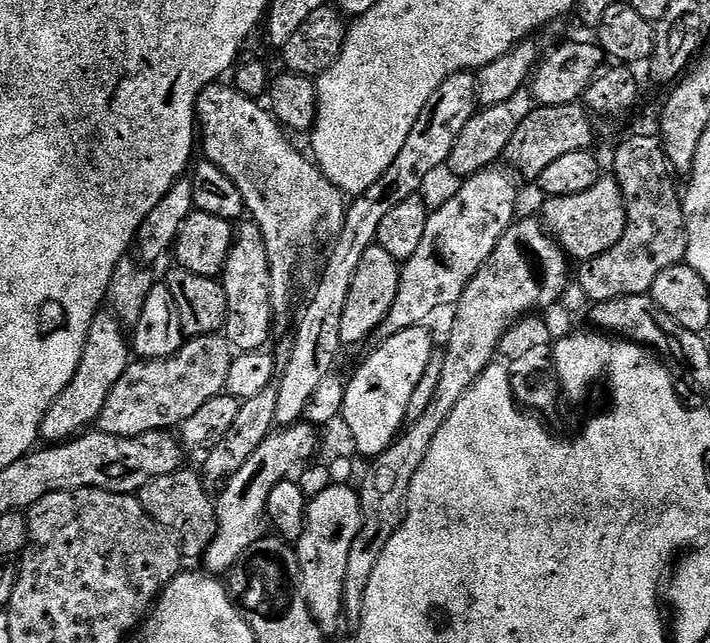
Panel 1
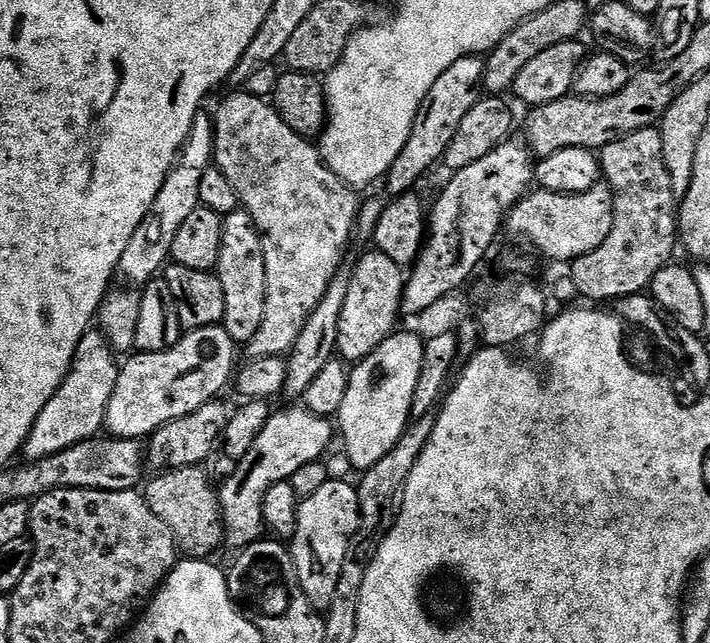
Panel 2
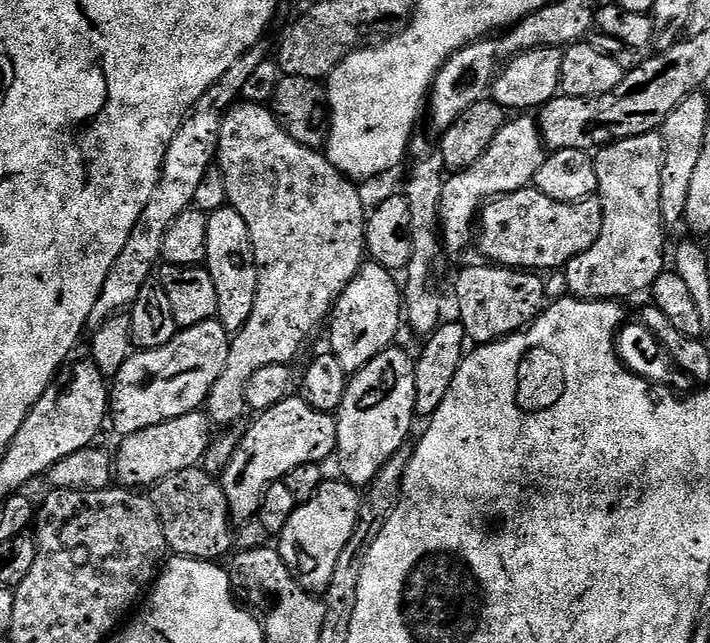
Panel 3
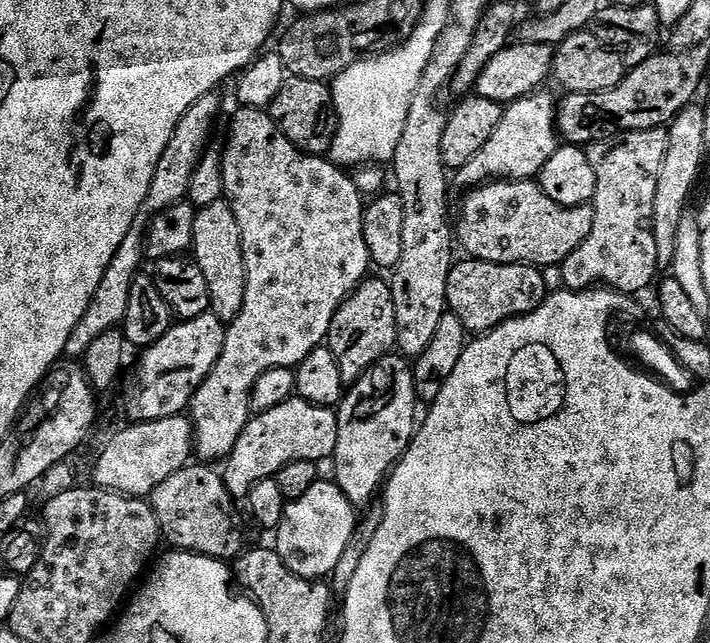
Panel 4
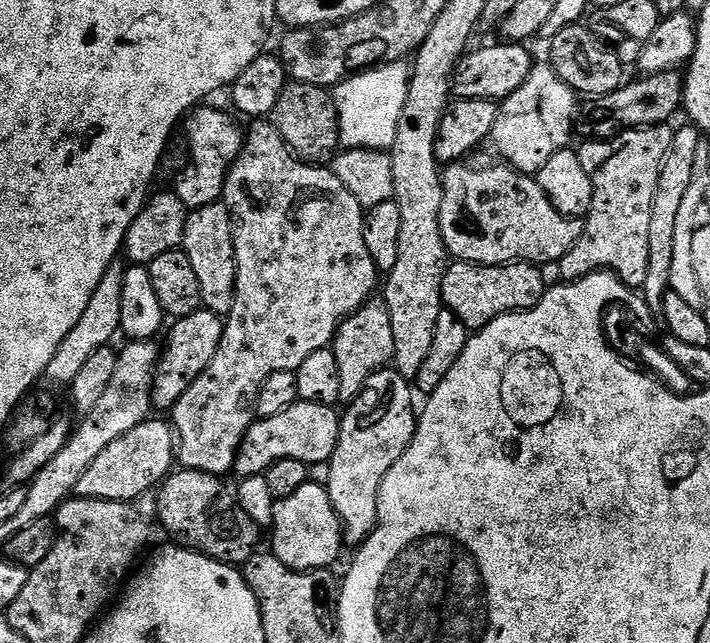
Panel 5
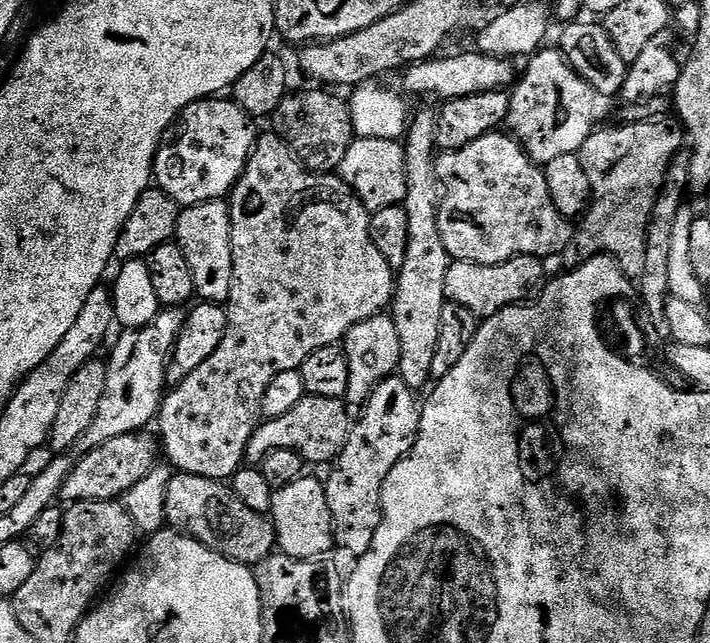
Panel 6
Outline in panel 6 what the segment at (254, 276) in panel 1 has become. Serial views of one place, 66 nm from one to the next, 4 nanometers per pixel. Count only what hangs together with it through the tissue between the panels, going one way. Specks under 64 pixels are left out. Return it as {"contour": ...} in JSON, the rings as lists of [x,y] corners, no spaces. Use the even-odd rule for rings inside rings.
{"contour":[[[227,199],[211,200],[210,202],[198,202],[181,207],[175,239],[178,241],[182,254],[186,254],[186,263],[190,265],[190,275],[194,277],[194,290],[196,296],[205,304],[227,305],[230,298],[230,282],[234,282],[234,250],[232,249],[232,210]]]}

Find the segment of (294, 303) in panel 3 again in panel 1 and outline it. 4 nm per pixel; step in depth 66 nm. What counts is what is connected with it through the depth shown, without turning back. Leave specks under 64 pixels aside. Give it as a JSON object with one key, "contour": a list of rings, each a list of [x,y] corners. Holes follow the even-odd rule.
{"contour":[[[217,82],[206,86],[196,98],[196,118],[199,139],[204,139],[207,163],[218,166],[242,194],[247,215],[251,223],[260,228],[264,249],[268,255],[268,289],[270,290],[271,311],[280,316],[288,312],[292,295],[296,292],[296,271],[300,263],[319,244],[335,241],[344,225],[346,196],[335,188],[307,155],[303,156],[286,135],[285,129],[274,119],[271,111],[259,99],[242,94],[231,83]]]}

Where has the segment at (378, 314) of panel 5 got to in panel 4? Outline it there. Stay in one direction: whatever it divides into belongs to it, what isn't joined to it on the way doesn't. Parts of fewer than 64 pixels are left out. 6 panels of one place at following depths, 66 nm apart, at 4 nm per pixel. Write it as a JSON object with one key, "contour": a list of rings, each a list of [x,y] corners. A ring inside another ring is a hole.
{"contour":[[[365,278],[355,292],[345,300],[342,307],[334,314],[334,322],[330,322],[330,330],[326,347],[338,358],[338,370],[342,370],[342,382],[351,386],[360,379],[360,375],[375,366],[383,356],[389,355],[396,348],[396,315],[394,314],[394,298],[392,286],[387,279],[372,280]]]}

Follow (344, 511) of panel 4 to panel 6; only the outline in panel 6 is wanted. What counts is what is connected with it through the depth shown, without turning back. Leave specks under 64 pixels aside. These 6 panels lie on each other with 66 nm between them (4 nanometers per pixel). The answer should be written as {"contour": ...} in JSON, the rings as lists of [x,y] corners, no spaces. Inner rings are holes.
{"contour":[[[305,474],[290,482],[290,486],[275,489],[272,494],[270,519],[276,531],[276,548],[295,560],[318,560],[333,551],[336,535],[332,533],[330,506],[326,502],[325,481]]]}

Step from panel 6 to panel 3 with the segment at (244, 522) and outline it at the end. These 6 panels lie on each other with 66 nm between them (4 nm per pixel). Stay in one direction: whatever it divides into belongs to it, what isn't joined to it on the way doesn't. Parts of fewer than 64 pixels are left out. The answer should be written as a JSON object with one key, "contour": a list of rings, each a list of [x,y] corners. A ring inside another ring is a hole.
{"contour":[[[197,466],[170,474],[170,478],[151,489],[150,499],[160,515],[168,547],[175,555],[216,562],[221,559],[219,556],[227,557],[233,551],[234,524],[228,514],[226,494],[211,471]]]}

